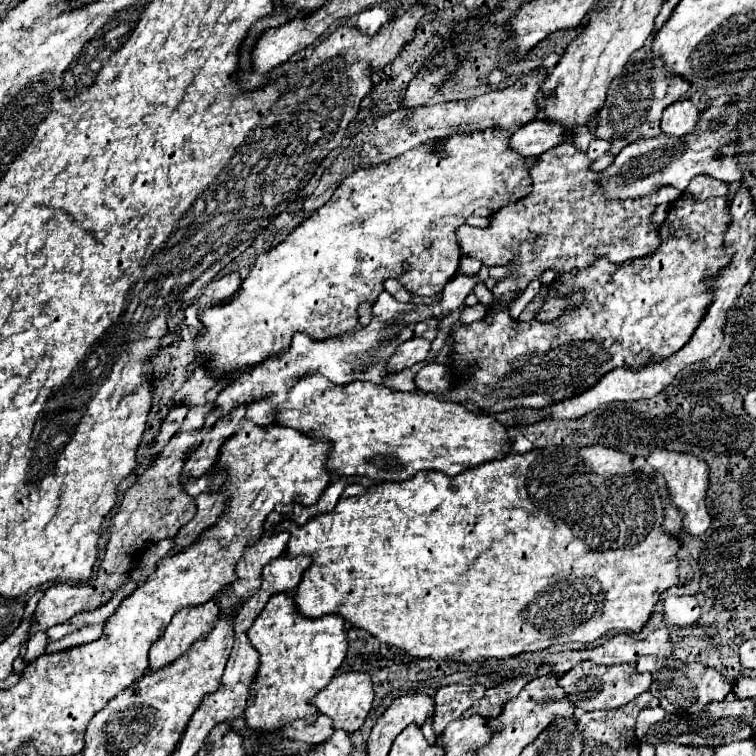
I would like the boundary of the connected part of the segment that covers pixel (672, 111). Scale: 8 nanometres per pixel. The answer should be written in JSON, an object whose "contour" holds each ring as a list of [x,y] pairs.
{"contour":[[[690,99],[674,101],[662,117],[662,133],[670,137],[684,137],[696,129],[700,119],[700,111],[694,107]]]}

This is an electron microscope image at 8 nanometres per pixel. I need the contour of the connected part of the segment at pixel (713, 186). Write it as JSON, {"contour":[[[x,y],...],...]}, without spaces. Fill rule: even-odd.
{"contour":[[[698,175],[690,181],[688,189],[686,189],[688,195],[692,195],[692,199],[708,199],[708,197],[720,197],[720,195],[726,195],[728,193],[728,187],[724,181],[716,181],[714,177],[708,177],[708,175]]]}

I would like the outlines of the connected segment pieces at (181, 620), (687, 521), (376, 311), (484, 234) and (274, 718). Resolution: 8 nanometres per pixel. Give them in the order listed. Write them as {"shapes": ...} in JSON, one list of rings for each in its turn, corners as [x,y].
{"shapes":[[[[210,599],[198,607],[180,609],[164,635],[150,649],[150,671],[164,669],[178,657],[182,657],[198,639],[206,637],[212,631],[212,625],[218,621],[218,599]]],[[[654,449],[646,461],[656,471],[660,471],[664,475],[668,495],[682,515],[682,529],[690,535],[702,535],[710,525],[710,515],[706,511],[706,505],[704,505],[704,497],[706,497],[706,489],[708,489],[708,467],[706,467],[706,463],[698,457],[688,455],[688,453],[674,453],[674,451],[666,451],[666,449]]],[[[380,293],[378,301],[372,307],[372,321],[366,327],[360,327],[356,333],[346,333],[342,339],[326,339],[326,341],[314,341],[304,333],[296,333],[290,349],[286,353],[282,353],[278,359],[272,361],[264,361],[262,365],[242,373],[240,379],[236,379],[228,389],[224,389],[218,399],[214,401],[214,411],[206,417],[204,427],[212,427],[220,417],[224,417],[226,413],[230,413],[236,405],[246,403],[246,401],[254,401],[260,397],[266,397],[270,393],[276,393],[280,389],[282,383],[290,381],[296,375],[308,373],[308,371],[316,371],[322,373],[324,377],[328,377],[332,383],[350,383],[350,381],[370,381],[370,383],[382,383],[382,377],[386,375],[384,369],[384,361],[396,351],[398,343],[404,343],[408,339],[412,339],[412,327],[408,325],[416,325],[418,321],[430,319],[432,317],[432,305],[428,303],[392,303],[392,295],[390,293]]],[[[570,141],[556,145],[556,149],[550,149],[548,153],[542,153],[536,157],[536,161],[530,165],[530,177],[534,181],[534,189],[524,199],[502,207],[494,217],[488,229],[476,229],[470,225],[462,225],[456,229],[456,239],[460,243],[462,255],[468,257],[468,253],[486,253],[486,265],[506,265],[508,261],[516,261],[516,271],[512,273],[512,297],[514,293],[520,293],[526,289],[526,285],[532,279],[538,279],[544,269],[554,269],[558,273],[566,273],[570,269],[582,269],[592,265],[592,261],[600,257],[608,257],[610,263],[624,263],[638,257],[646,257],[654,253],[654,249],[660,243],[658,229],[650,223],[650,213],[658,203],[672,203],[680,197],[678,189],[662,187],[658,193],[650,197],[642,197],[636,201],[606,201],[600,191],[596,191],[596,173],[588,169],[590,161],[586,153],[574,149]]],[[[276,593],[254,619],[248,629],[248,639],[260,653],[260,667],[252,685],[256,697],[254,703],[244,709],[248,727],[262,733],[274,733],[298,717],[316,721],[318,709],[310,699],[330,683],[346,657],[348,641],[344,619],[338,615],[324,615],[320,619],[302,617],[294,607],[292,595]]]]}

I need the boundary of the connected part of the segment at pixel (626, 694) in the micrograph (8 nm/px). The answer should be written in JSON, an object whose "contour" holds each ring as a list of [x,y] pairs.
{"contour":[[[582,661],[558,679],[558,685],[566,691],[566,697],[576,707],[582,707],[584,711],[618,709],[618,707],[634,701],[640,693],[648,691],[651,684],[651,673],[638,673],[636,665],[632,665],[632,663],[626,663],[626,665],[596,665],[592,661]]]}

